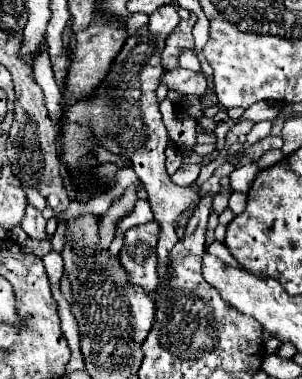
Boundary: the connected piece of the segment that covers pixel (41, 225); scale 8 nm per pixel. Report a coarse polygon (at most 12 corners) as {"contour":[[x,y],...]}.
{"contour":[[27,203],[21,219],[23,231],[31,239],[45,235],[47,221],[41,211]]}

